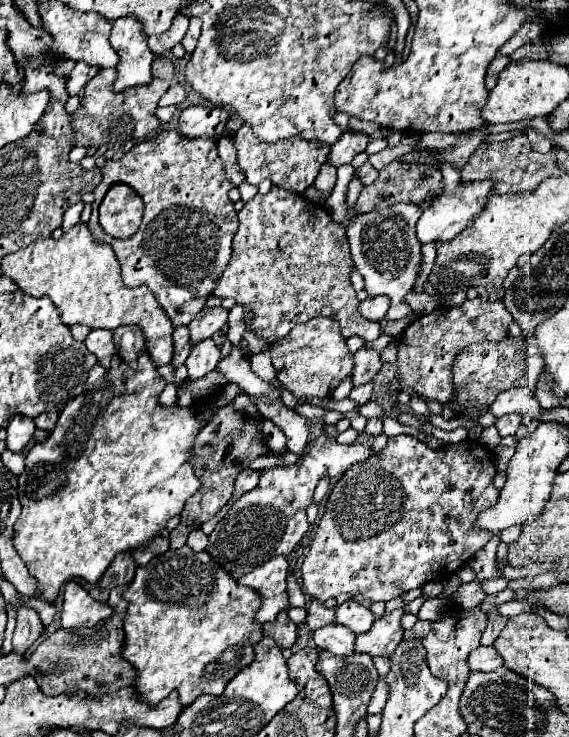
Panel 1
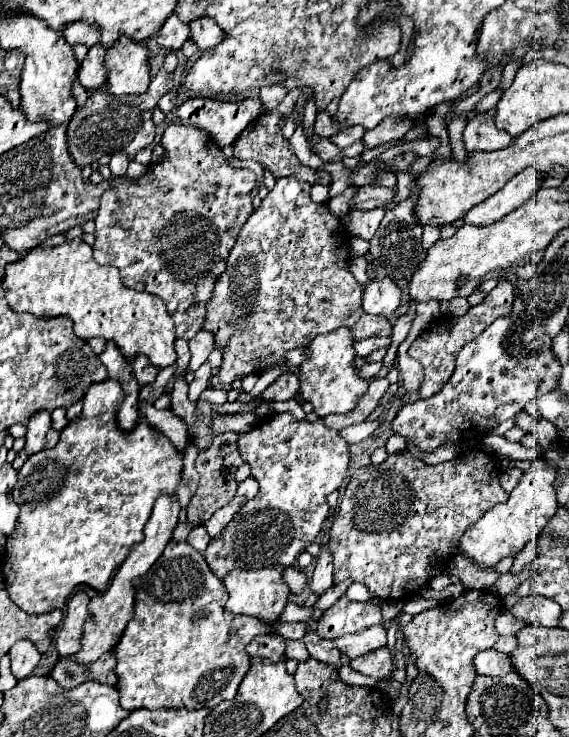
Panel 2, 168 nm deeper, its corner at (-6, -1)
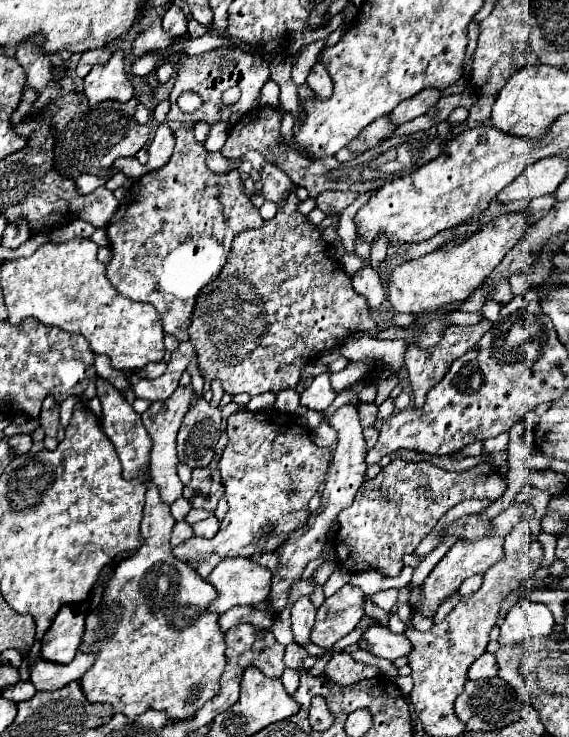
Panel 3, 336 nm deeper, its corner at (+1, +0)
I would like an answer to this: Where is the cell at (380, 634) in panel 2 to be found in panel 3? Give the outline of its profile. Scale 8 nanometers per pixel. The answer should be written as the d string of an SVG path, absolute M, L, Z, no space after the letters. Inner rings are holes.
M383 625L367 627L361 639L367 643L365 651L369 651L375 657L395 661L397 657L403 657L409 653L409 639L405 639L405 635L391 633Z

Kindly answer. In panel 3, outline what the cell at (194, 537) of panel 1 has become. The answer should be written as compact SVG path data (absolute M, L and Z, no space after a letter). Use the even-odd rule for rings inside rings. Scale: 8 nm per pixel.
M179 521L179 523L175 525L175 529L173 529L171 545L173 545L173 547L175 547L175 545L181 545L181 543L185 543L185 541L191 539L191 537L193 537L193 529L191 529L191 525L185 523L185 521Z

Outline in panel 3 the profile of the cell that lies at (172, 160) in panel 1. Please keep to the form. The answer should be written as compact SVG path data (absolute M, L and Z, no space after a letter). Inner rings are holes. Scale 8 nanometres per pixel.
M191 127L177 129L169 163L137 179L113 213L113 219L107 223L107 239L113 255L105 265L107 279L121 295L133 301L149 301L163 319L163 329L179 341L189 341L187 329L197 295L217 273L221 273L233 237L243 229L259 227L263 223L259 209L243 191L239 171L233 169L229 175L217 175L207 167L207 155L209 151L193 137Z

